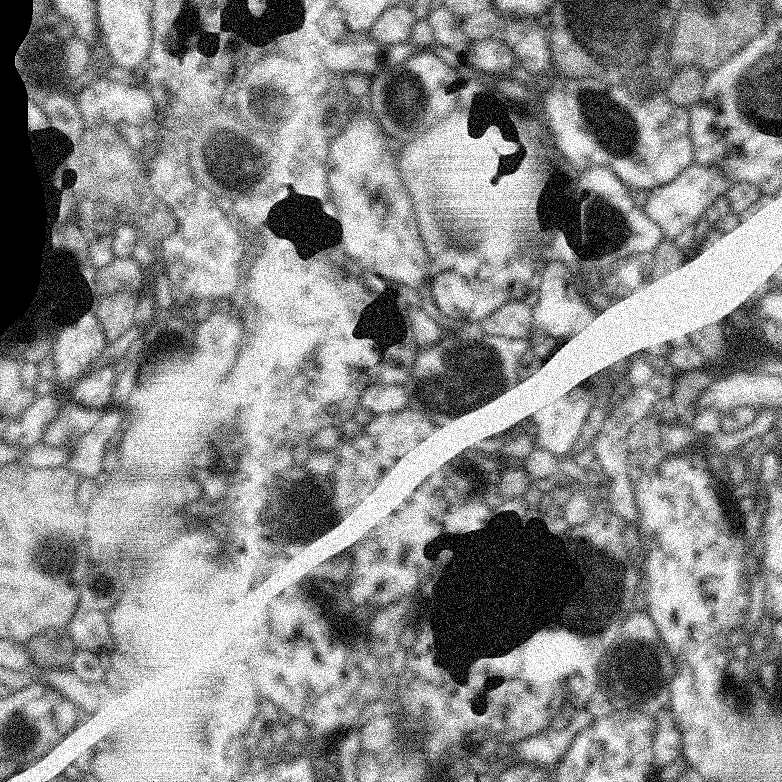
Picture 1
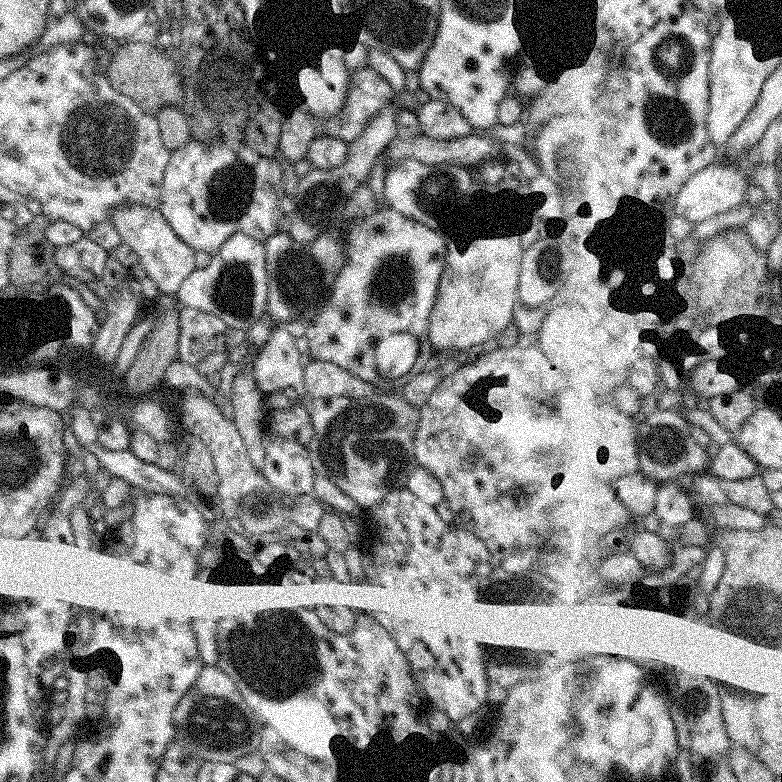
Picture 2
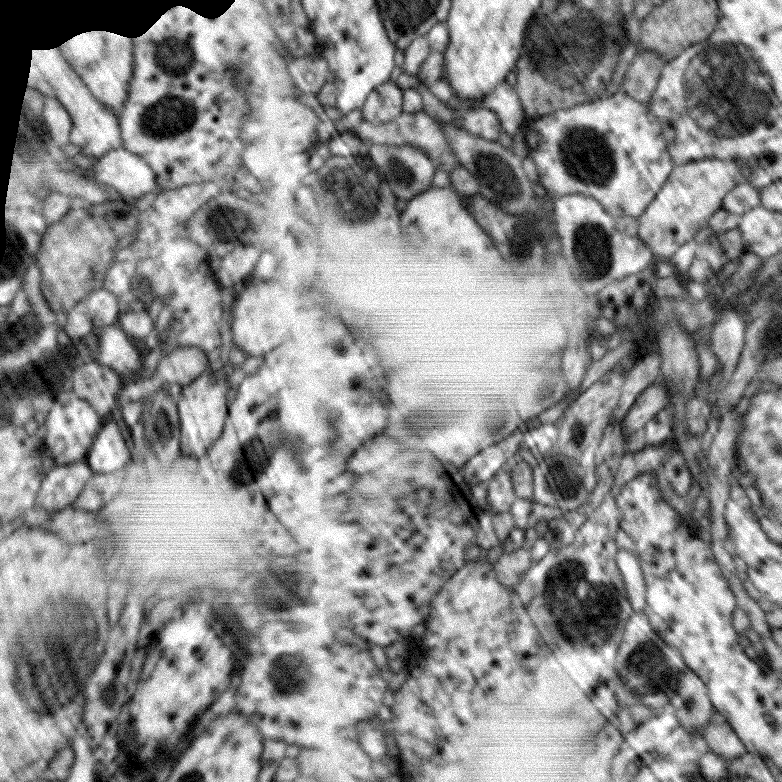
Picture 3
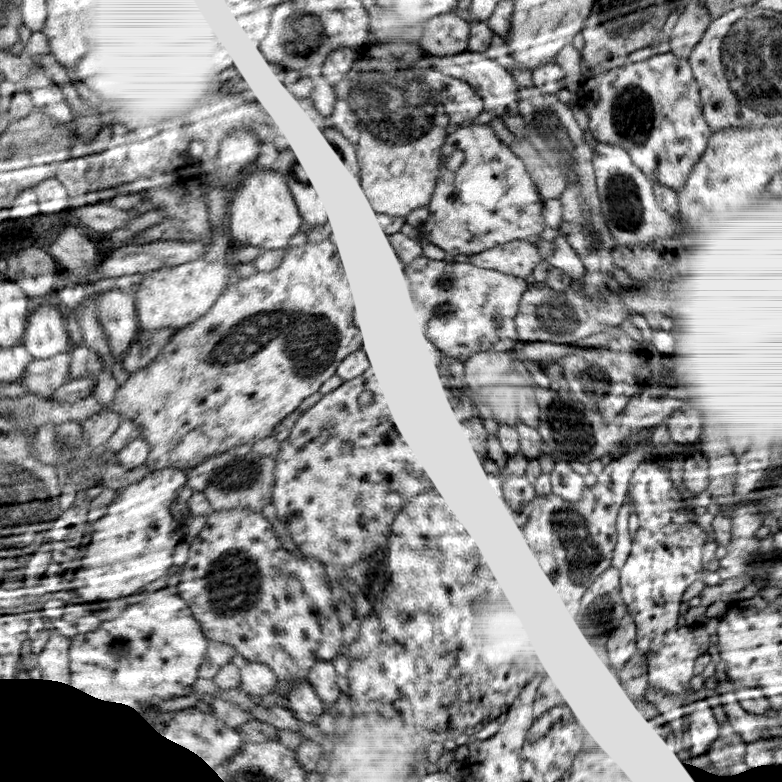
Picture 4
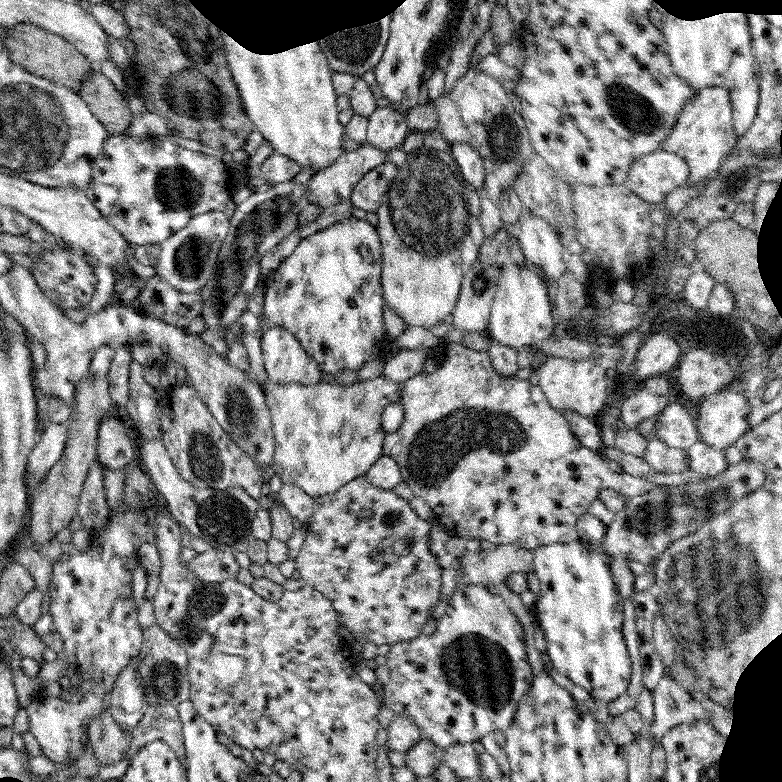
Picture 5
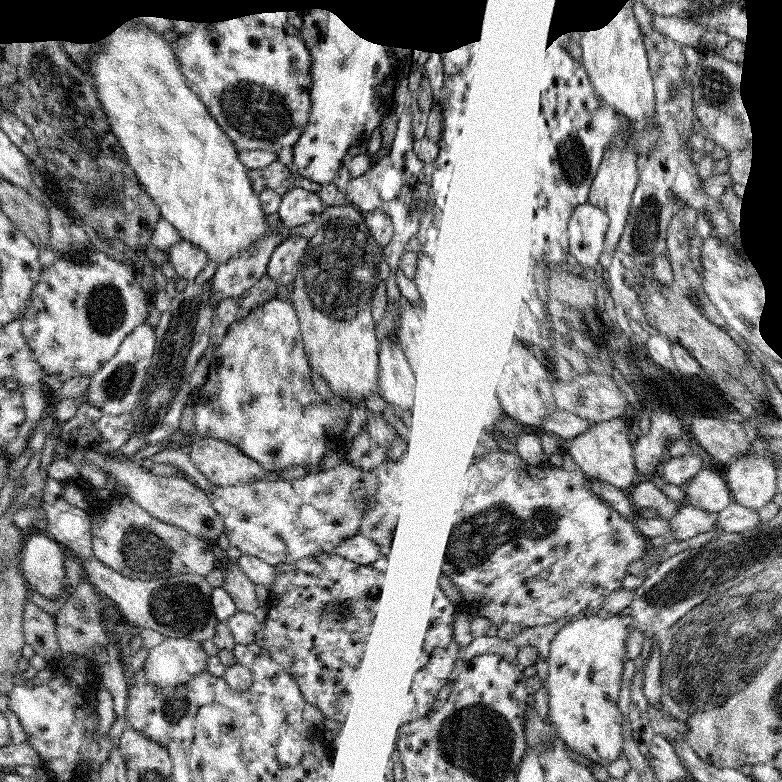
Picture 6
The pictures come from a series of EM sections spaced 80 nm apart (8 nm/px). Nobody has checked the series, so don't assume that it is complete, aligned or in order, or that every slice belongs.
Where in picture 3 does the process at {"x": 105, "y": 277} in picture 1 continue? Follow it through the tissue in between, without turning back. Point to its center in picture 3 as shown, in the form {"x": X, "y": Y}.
{"x": 114, "y": 349}

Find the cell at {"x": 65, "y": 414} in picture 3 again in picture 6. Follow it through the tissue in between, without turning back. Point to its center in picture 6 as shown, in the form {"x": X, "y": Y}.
{"x": 753, "y": 482}

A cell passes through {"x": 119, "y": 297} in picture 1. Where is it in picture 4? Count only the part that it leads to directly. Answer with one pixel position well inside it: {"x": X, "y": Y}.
{"x": 34, "y": 270}

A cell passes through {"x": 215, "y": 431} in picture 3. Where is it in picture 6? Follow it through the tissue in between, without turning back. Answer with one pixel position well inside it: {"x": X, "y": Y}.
{"x": 605, "y": 454}

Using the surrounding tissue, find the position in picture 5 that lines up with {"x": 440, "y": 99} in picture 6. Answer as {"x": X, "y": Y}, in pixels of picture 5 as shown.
{"x": 526, "y": 22}

